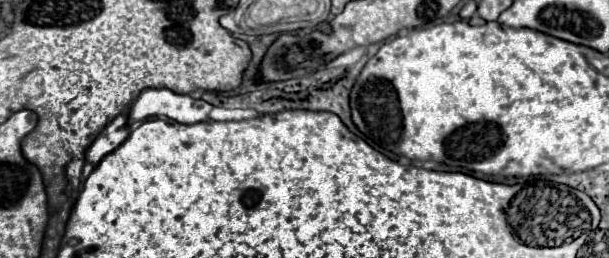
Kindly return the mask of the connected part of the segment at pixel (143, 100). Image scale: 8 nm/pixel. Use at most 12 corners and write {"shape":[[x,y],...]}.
{"shape":[[168,88],[144,90],[128,124],[166,116],[180,124],[208,120],[214,106]]}

